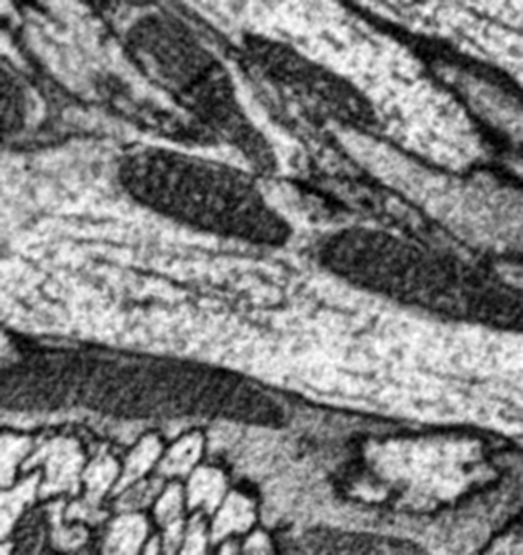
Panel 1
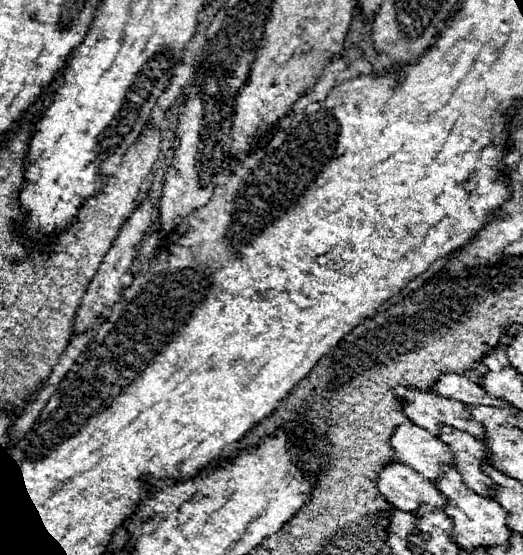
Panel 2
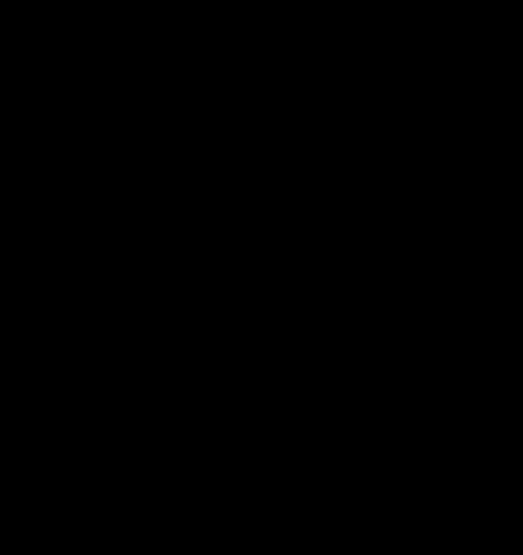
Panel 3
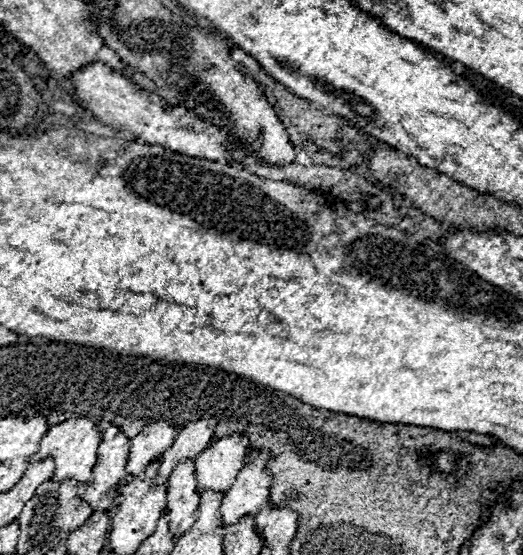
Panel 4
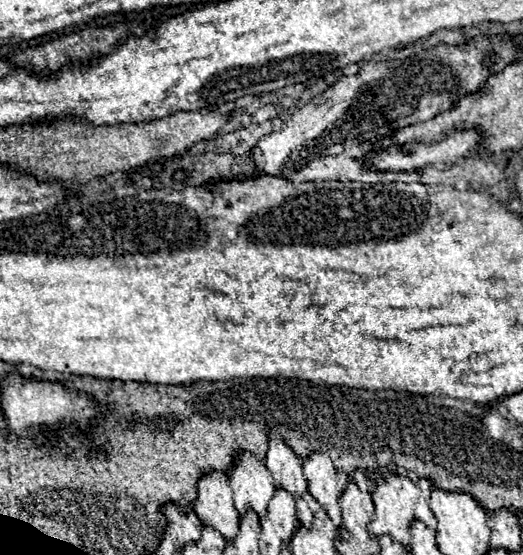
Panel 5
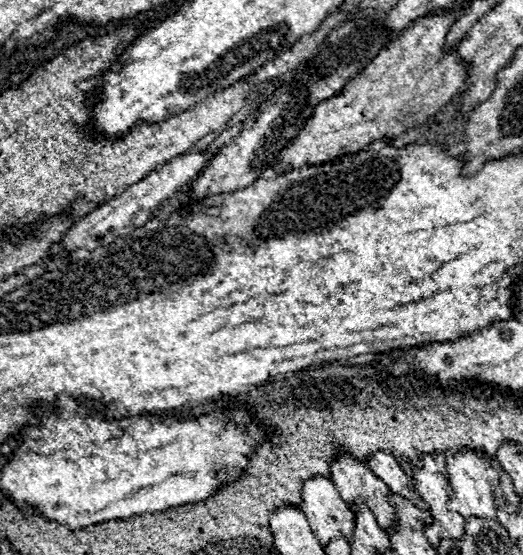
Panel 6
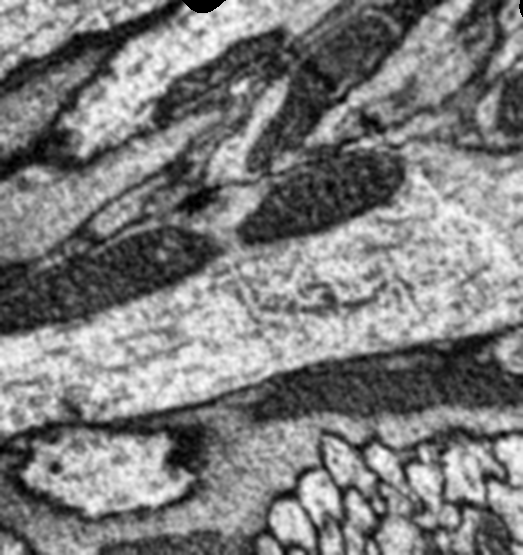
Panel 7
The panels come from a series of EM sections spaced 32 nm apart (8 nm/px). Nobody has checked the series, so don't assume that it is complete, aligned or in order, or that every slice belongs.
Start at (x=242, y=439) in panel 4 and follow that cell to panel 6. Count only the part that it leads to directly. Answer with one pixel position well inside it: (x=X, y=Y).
(x=329, y=518)

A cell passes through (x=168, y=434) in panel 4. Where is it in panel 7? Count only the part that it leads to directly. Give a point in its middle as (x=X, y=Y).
(x=383, y=461)

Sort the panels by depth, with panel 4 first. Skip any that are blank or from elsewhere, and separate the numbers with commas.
4, 5, 1, 7, 2, 6

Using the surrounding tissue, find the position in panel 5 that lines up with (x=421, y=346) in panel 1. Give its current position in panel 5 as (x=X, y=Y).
(x=88, y=297)

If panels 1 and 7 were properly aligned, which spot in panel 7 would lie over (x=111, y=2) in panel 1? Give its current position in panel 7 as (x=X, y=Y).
(x=411, y=2)

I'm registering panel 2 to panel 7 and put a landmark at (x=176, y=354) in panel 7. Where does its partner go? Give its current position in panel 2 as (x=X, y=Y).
(x=221, y=385)

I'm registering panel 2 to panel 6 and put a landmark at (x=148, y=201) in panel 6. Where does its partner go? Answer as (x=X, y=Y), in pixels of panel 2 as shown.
(x=125, y=262)

